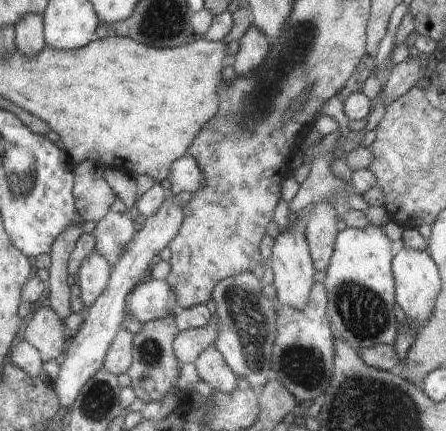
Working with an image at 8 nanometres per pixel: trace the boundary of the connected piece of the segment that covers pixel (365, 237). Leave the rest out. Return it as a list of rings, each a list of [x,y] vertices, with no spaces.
[[[370,224],[365,229],[346,228],[336,235],[334,252],[322,283],[327,293],[331,331],[354,350],[379,344],[394,345],[398,324],[394,313],[393,258],[391,241],[382,228]]]

